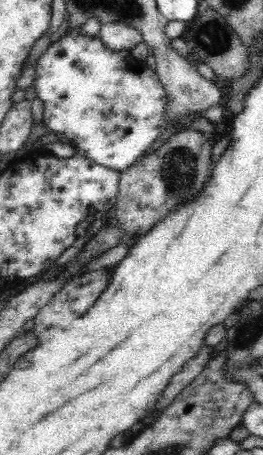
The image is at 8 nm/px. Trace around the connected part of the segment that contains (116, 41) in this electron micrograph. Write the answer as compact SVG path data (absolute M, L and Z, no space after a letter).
M124 22L101 25L99 39L112 52L131 52L137 45L144 43L144 37L141 33Z

